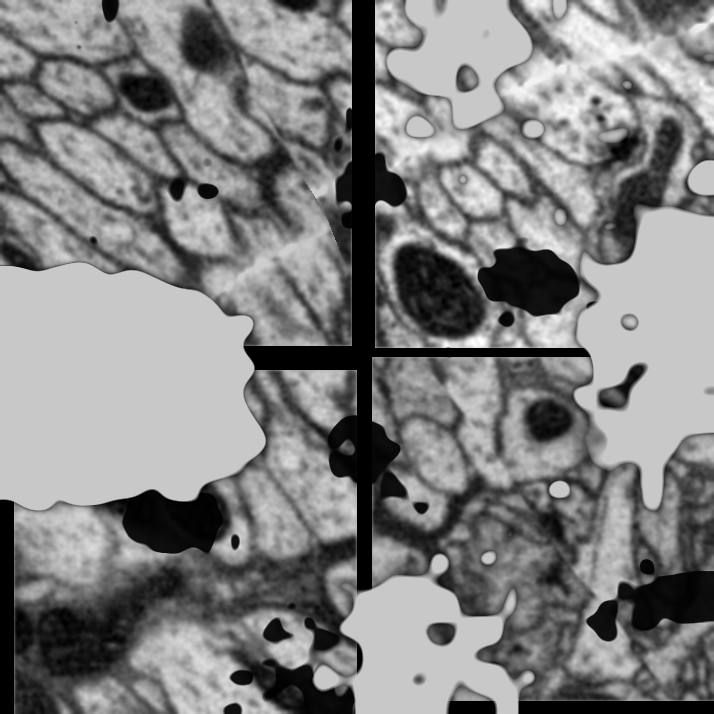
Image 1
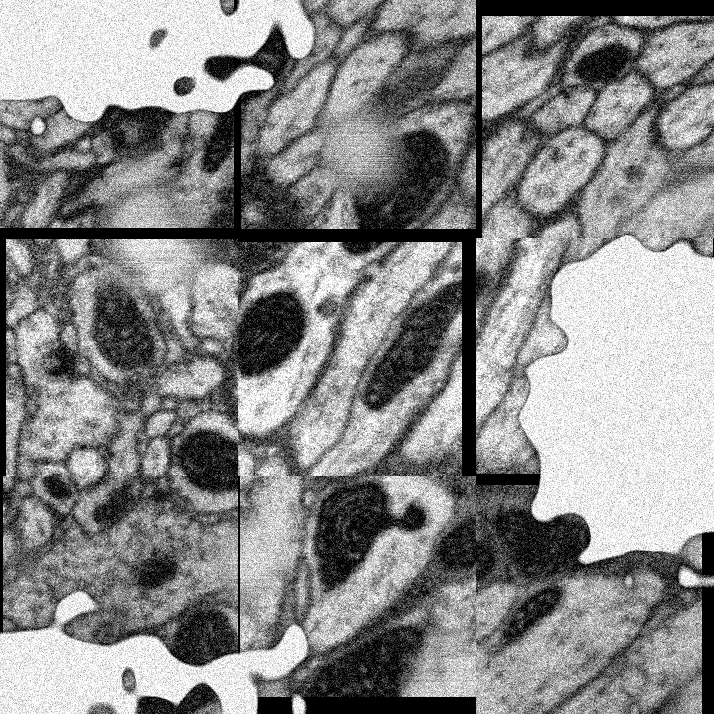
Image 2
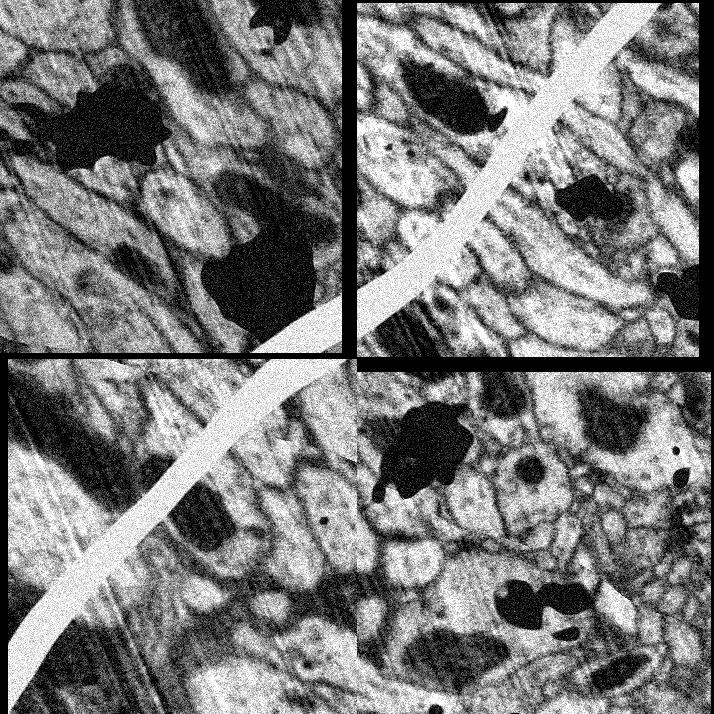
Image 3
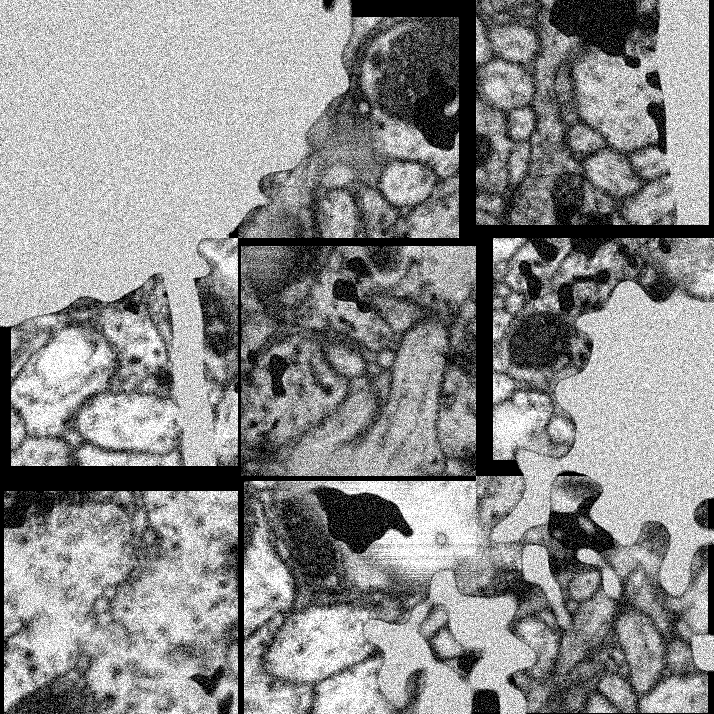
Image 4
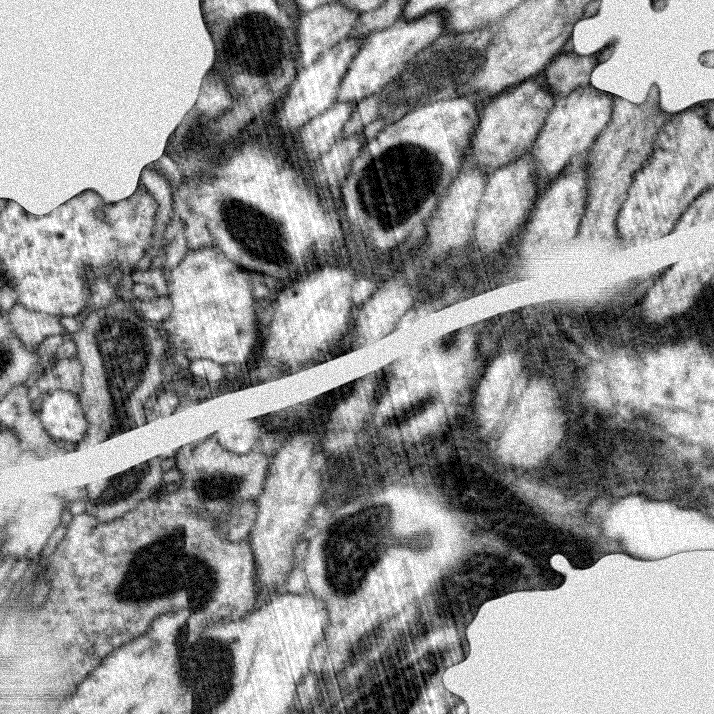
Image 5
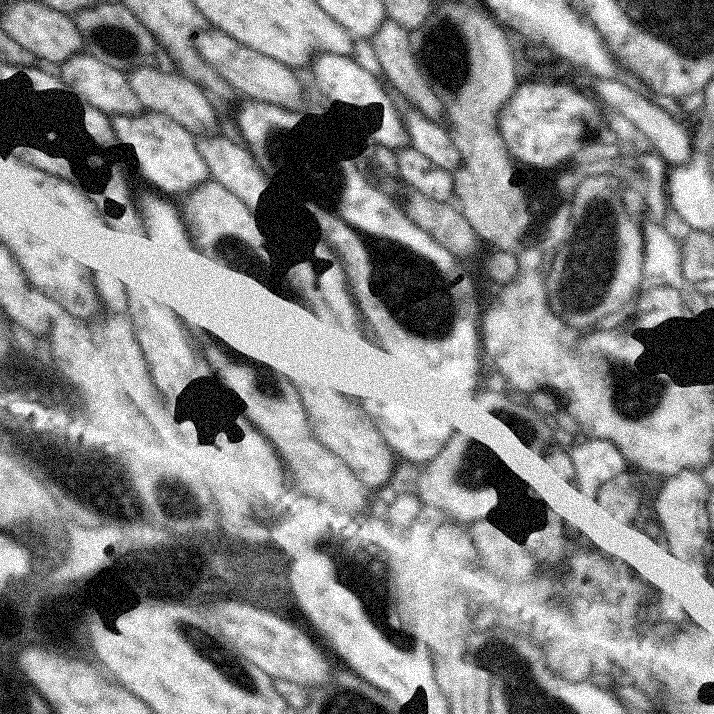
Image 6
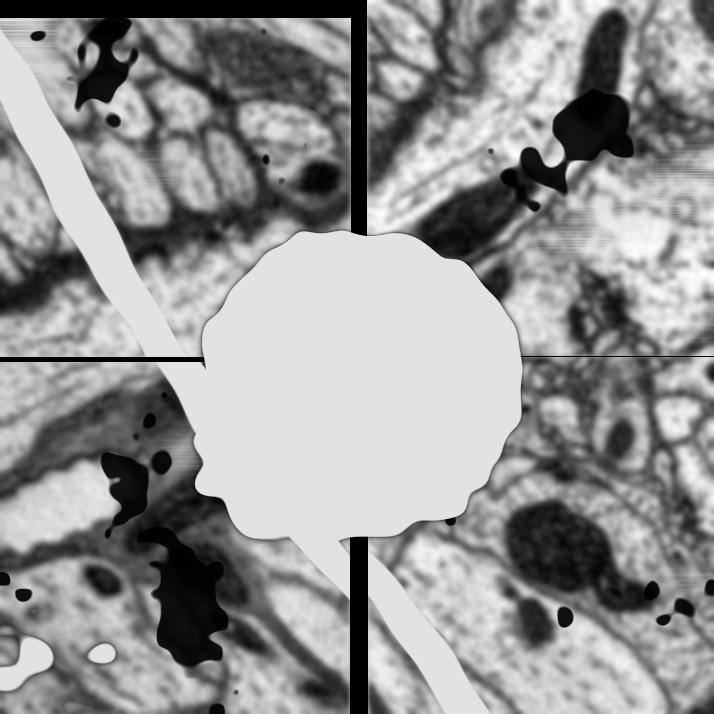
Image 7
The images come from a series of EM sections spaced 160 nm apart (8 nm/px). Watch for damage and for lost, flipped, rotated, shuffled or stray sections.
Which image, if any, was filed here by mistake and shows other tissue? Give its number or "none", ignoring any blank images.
4

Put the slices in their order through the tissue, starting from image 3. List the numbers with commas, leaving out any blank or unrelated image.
3, 1, 6, 2, 5, 7

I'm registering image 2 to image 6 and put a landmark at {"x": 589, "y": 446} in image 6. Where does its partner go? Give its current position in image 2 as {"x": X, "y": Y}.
{"x": 110, "y": 469}

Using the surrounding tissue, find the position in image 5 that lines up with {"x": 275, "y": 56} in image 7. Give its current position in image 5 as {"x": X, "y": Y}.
{"x": 442, "y": 50}

